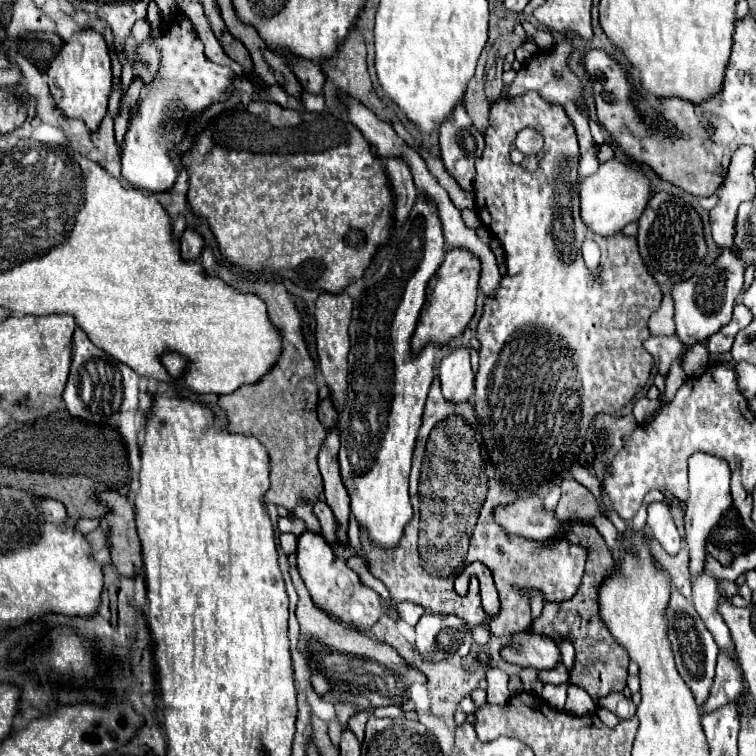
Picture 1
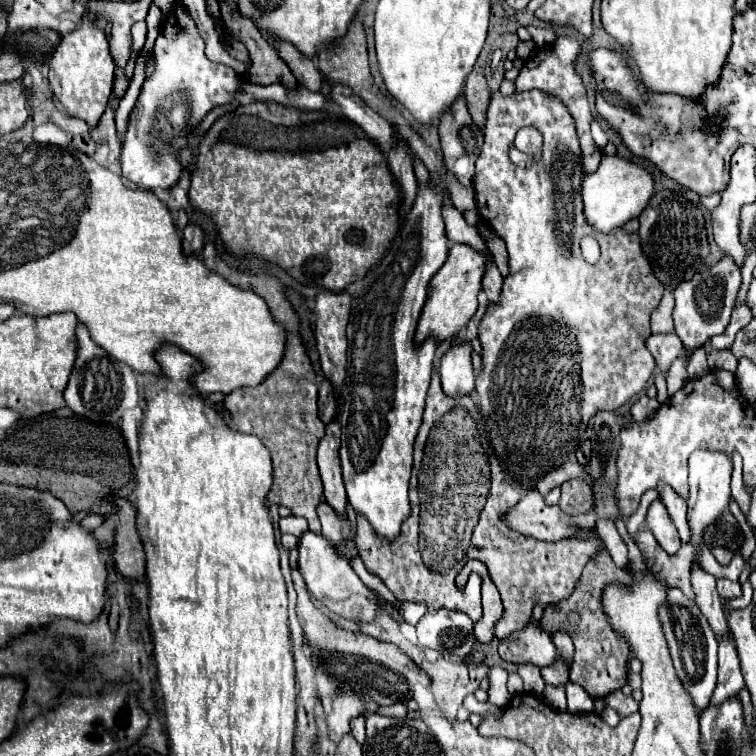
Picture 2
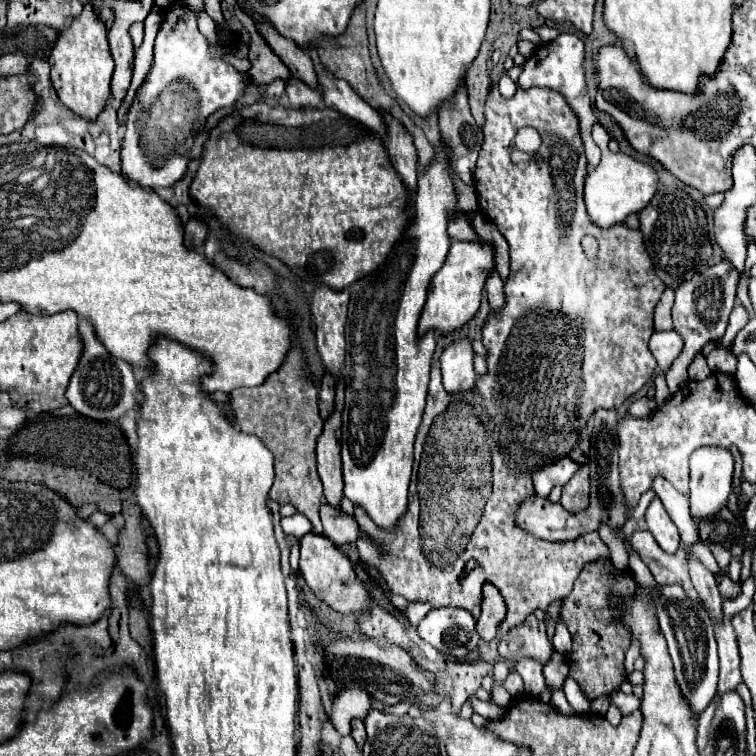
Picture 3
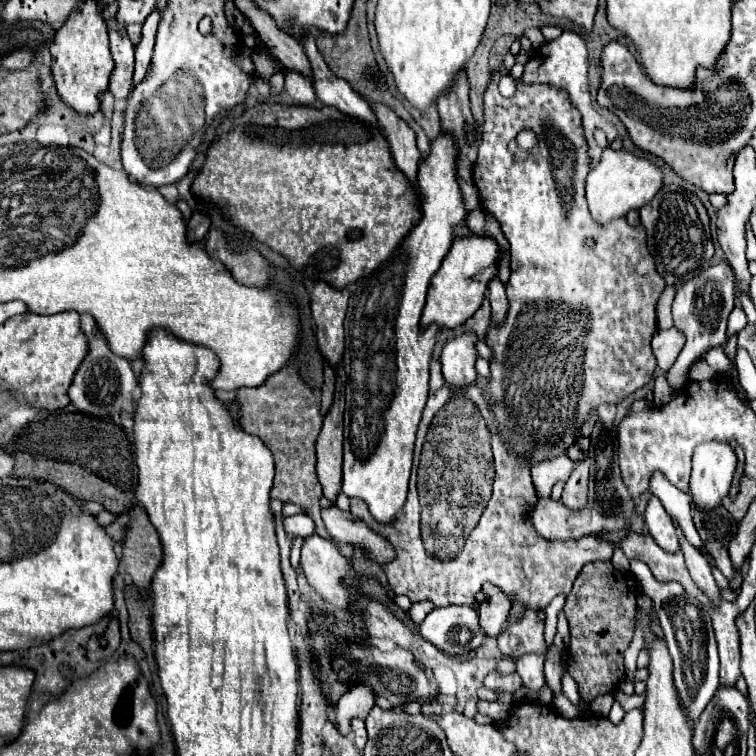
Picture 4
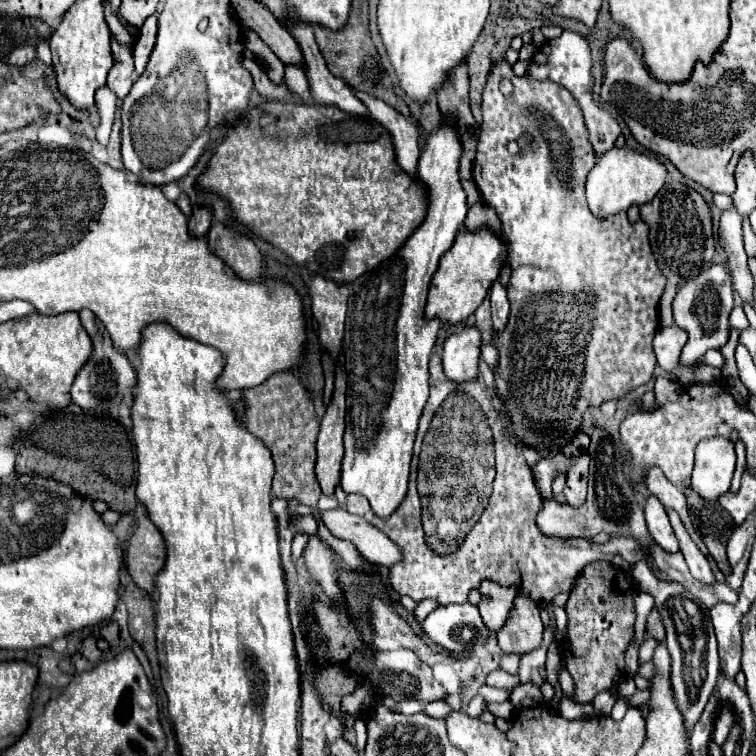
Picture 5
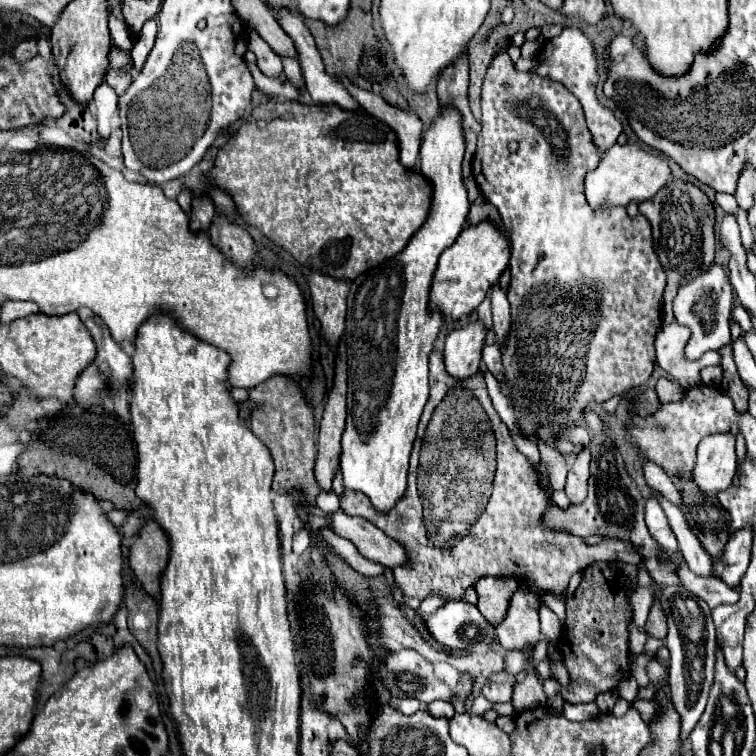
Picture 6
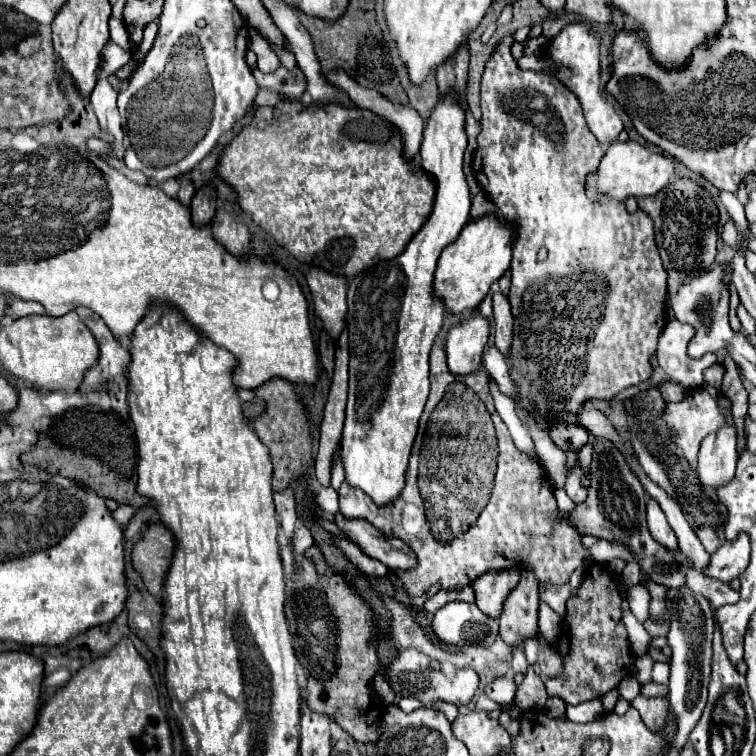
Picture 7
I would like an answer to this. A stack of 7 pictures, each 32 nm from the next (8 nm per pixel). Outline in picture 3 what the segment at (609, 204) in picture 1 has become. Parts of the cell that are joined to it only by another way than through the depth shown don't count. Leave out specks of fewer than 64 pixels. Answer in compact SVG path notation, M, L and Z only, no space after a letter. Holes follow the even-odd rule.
M601 125L593 126L592 137L601 149L601 160L598 168L594 172L588 172L586 176L584 202L590 220L600 228L610 228L614 224L626 222L630 214L638 214L642 208L646 208L646 204L652 200L656 192L658 176L648 164L642 164L620 152L612 154L608 149L609 135Z

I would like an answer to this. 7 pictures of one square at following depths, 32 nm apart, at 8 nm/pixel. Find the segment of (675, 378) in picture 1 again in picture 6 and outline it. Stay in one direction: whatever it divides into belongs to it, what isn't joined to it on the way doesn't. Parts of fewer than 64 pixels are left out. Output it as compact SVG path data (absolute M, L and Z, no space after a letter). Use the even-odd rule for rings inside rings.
M710 266L692 282L680 286L674 298L674 318L678 324L690 328L692 336L684 348L686 360L698 360L708 350L720 350L730 342L730 312L732 312L732 286L724 266Z

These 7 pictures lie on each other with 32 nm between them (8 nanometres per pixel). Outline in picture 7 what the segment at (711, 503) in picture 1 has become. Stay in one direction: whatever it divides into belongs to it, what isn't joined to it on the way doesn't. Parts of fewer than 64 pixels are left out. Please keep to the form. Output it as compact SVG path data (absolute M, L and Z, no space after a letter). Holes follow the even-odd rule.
M732 426L706 436L700 444L696 466L700 484L714 490L728 484L736 472L736 460L736 430Z

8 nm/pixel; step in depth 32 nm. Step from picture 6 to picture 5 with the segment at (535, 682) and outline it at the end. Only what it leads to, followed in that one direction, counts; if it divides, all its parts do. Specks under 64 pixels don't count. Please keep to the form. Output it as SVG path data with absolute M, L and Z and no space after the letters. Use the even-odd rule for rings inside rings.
M518 684L514 694L510 696L510 702L514 704L514 708L522 708L522 706L538 706L542 704L542 694L540 688L532 686L532 684Z

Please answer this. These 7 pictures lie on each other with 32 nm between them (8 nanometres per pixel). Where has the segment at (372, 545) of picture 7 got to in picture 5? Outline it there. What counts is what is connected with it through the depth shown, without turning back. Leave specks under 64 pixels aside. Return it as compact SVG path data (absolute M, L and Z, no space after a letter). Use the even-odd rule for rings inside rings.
M336 508L322 512L322 520L336 538L352 542L360 554L374 564L390 566L402 558L396 544L360 516Z

